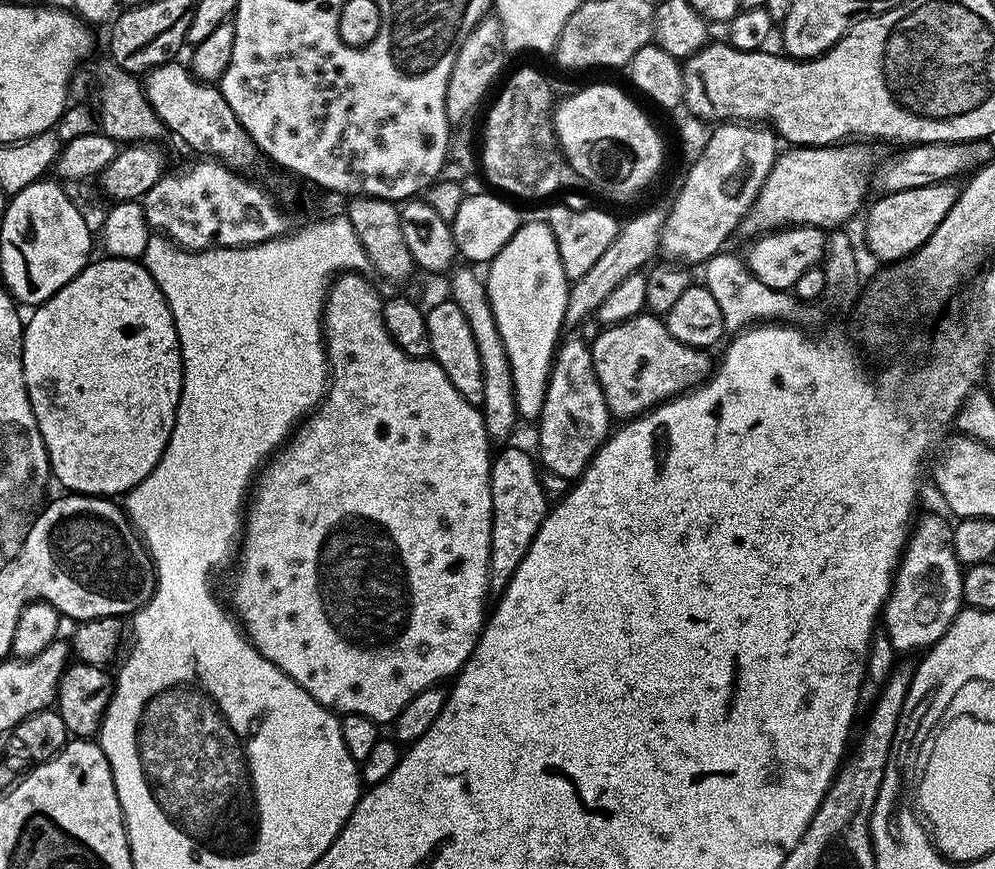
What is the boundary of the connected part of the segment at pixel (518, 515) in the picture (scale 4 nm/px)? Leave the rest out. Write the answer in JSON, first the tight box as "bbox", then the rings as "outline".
{"bbox":[488,448,550,590],"outline":[[[504,448],[495,453],[490,474],[492,495],[492,537],[488,571],[493,589],[502,590],[518,570],[518,562],[526,554],[536,533],[536,527],[543,522],[550,511],[550,500],[540,485],[540,472],[535,459],[532,460],[520,448]]]}

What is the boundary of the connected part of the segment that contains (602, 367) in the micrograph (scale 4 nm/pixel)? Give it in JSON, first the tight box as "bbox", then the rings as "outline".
{"bbox":[590,314,714,422],"outline":[[[641,314],[599,330],[596,341],[593,339],[590,344],[594,374],[598,374],[606,406],[617,421],[627,422],[644,415],[673,396],[705,383],[714,371],[709,353],[678,342],[659,315]]]}

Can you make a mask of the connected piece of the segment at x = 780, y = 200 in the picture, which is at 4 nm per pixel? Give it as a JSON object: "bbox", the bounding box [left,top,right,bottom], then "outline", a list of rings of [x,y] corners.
{"bbox":[745,140,877,232],"outline":[[[852,140],[849,142],[844,142],[839,145],[827,145],[822,148],[806,148],[803,146],[794,146],[790,149],[787,149],[788,152],[784,153],[784,151],[777,157],[776,162],[774,166],[771,168],[770,174],[766,178],[766,182],[763,183],[762,190],[760,191],[760,194],[758,198],[756,199],[755,203],[752,204],[752,209],[749,212],[748,216],[745,217],[745,227],[750,227],[754,229],[754,232],[758,231],[773,231],[775,229],[778,229],[780,227],[787,227],[795,226],[797,224],[810,224],[813,227],[820,227],[825,230],[831,230],[838,227],[841,227],[842,225],[845,225],[844,223],[850,216],[854,215],[858,208],[861,206],[864,196],[866,194],[866,188],[868,186],[868,180],[870,184],[870,179],[875,167],[875,164],[877,163],[876,160],[876,152],[873,149],[875,148],[871,143],[862,141],[862,140]]]}

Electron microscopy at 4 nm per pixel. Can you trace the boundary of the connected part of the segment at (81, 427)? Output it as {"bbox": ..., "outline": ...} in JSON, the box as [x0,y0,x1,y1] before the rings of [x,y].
{"bbox":[24,258,184,498],"outline":[[[103,258],[90,262],[62,290],[58,290],[45,304],[39,305],[32,317],[27,317],[24,324],[24,381],[30,398],[30,406],[34,410],[34,418],[38,430],[44,439],[48,451],[48,463],[51,475],[61,484],[61,489],[82,496],[102,496],[116,498],[137,488],[154,470],[156,463],[168,445],[172,427],[176,421],[176,411],[182,390],[184,363],[180,353],[180,339],[174,326],[174,318],[162,290],[154,282],[143,263],[135,259]]]}

